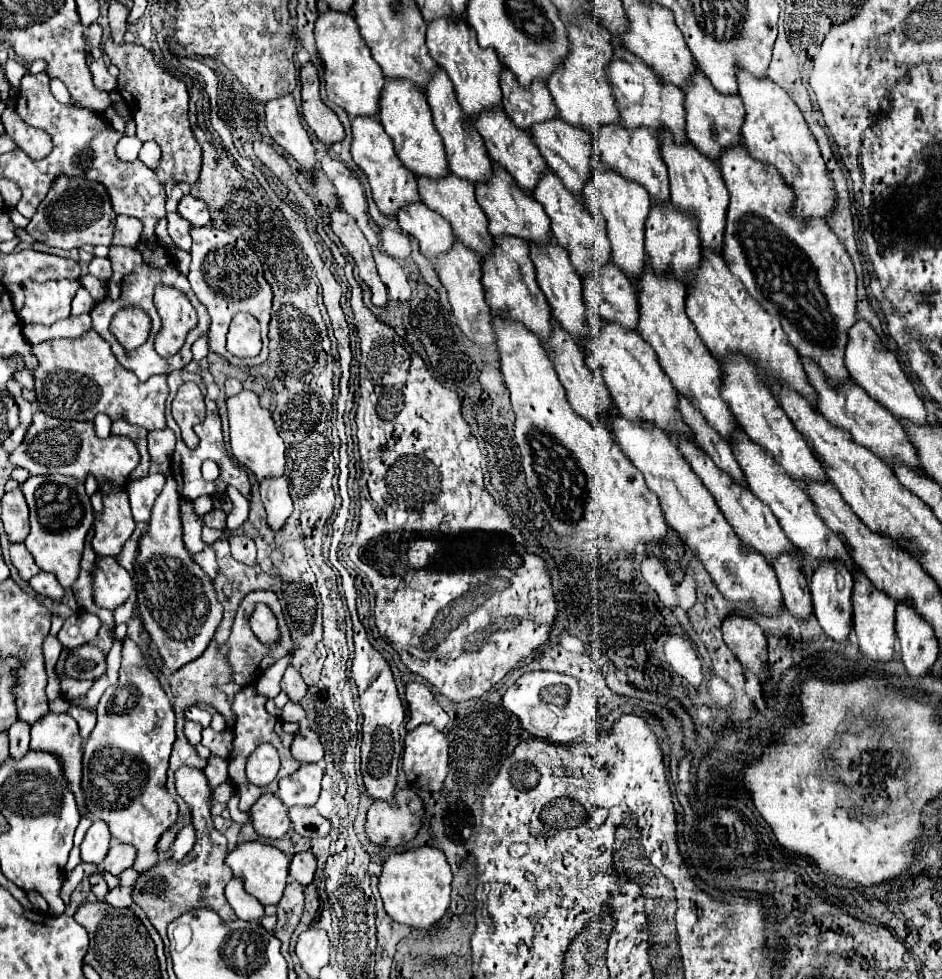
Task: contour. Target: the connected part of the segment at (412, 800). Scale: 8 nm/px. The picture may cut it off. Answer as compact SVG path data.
M413 789L395 793L395 805L389 801L375 801L367 811L367 833L373 843L383 847L397 847L411 841L425 815L423 801Z

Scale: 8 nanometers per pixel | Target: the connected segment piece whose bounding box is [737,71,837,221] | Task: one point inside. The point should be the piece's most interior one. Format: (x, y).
(775, 132)

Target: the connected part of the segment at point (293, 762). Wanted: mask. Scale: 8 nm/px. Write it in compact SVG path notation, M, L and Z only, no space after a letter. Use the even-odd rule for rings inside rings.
M245 685L245 687L241 687L241 691L235 693L233 703L231 703L231 707L233 707L235 715L237 715L237 719L235 719L235 725L237 725L237 727L233 727L233 737L235 737L235 739L233 739L233 749L231 749L229 757L227 757L227 763L229 763L229 783L231 783L233 791L239 795L239 809L241 809L241 811L249 811L249 809L253 807L253 803L261 797L261 793L267 793L267 789L251 785L251 783L247 781L247 777L245 777L245 761L247 761L249 753L251 753L259 743L265 743L265 741L267 741L267 743L275 745L277 751L281 751L281 771L283 771L285 777L291 775L291 773L295 773L295 771L301 767L301 763L299 763L297 759L293 759L293 755L291 755L291 751L289 751L289 745L291 745L293 737L287 735L287 733L281 729L281 719L277 719L277 717L273 717L273 715L267 713L265 701L267 701L267 697L261 697L261 695L257 693L257 689L253 689L253 685Z

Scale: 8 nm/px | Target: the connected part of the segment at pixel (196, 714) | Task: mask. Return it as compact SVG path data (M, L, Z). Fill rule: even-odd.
M196 705L185 710L185 719L198 722L203 728L210 726L212 716L205 710L201 710Z

